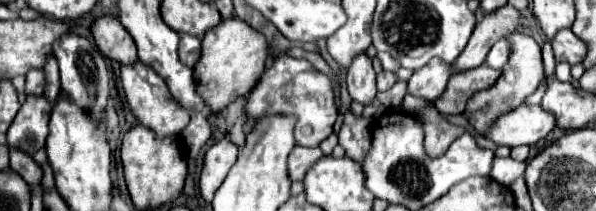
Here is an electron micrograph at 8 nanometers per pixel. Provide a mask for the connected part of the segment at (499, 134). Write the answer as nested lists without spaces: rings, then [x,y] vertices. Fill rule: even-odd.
[[[522,105],[502,115],[484,137],[506,147],[534,145],[536,141],[544,139],[554,127],[554,113],[542,109],[540,105]]]

